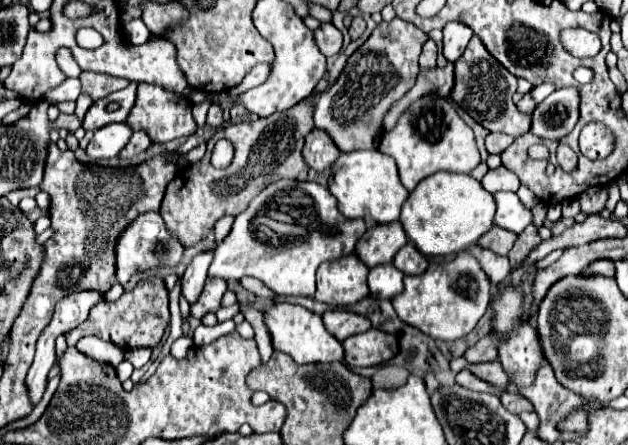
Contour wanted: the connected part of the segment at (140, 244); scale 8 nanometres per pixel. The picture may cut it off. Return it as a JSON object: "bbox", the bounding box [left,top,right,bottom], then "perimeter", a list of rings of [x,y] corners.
{"bbox":[117,212,185,284],"perimeter":[[[147,212],[139,216],[121,236],[117,242],[117,280],[125,284],[131,276],[137,272],[145,272],[149,268],[157,266],[177,266],[183,258],[185,246],[171,236],[169,228],[165,228],[165,222],[159,212]]]}

